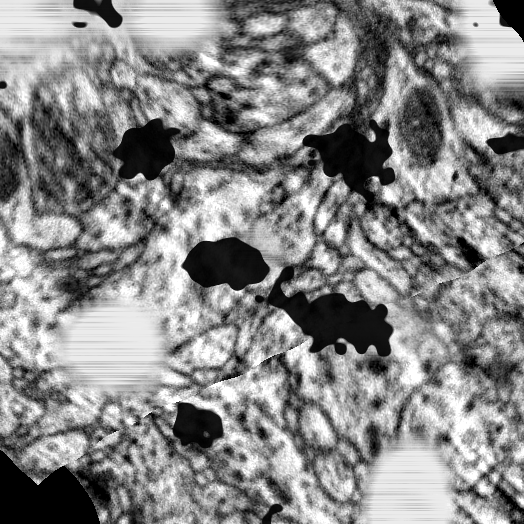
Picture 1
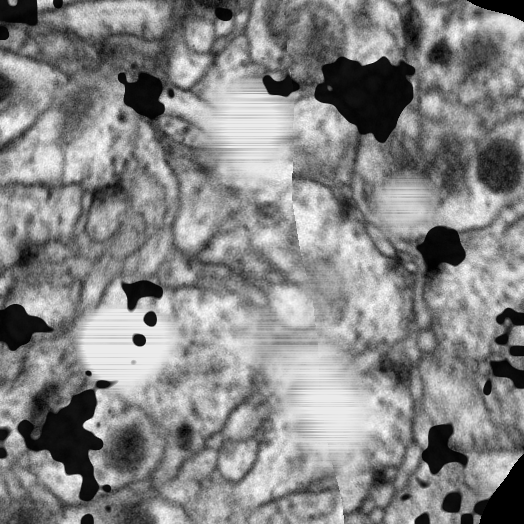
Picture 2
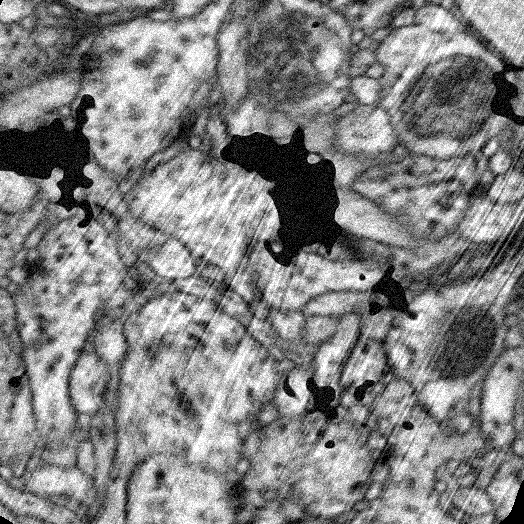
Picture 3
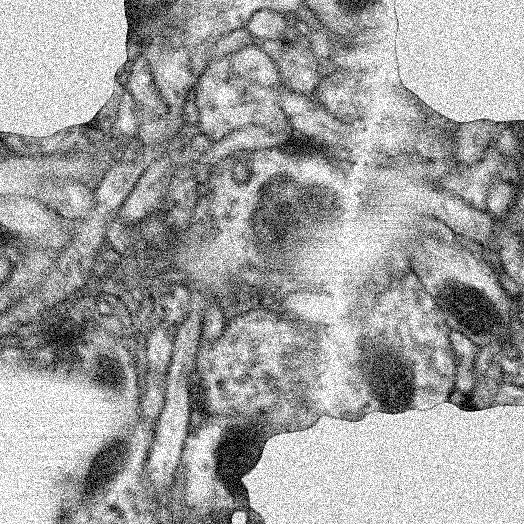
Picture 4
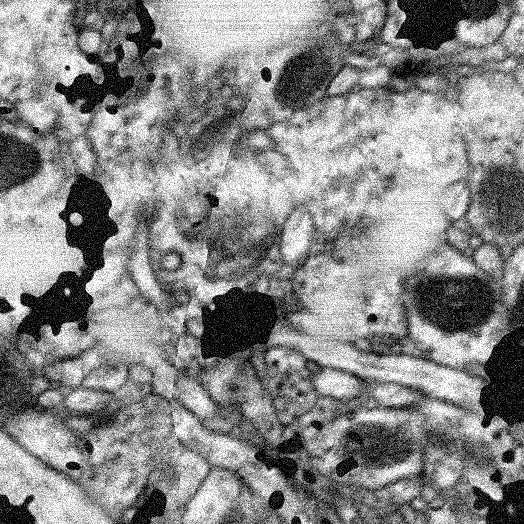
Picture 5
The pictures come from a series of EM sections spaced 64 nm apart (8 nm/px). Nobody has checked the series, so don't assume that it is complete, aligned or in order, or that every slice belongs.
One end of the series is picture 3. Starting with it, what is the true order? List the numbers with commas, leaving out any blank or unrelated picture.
3, 1, 2, 4, 5

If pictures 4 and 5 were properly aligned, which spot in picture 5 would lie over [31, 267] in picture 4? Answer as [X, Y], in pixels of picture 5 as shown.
[261, 517]

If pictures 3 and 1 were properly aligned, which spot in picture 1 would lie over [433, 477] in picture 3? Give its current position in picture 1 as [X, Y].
[506, 225]

